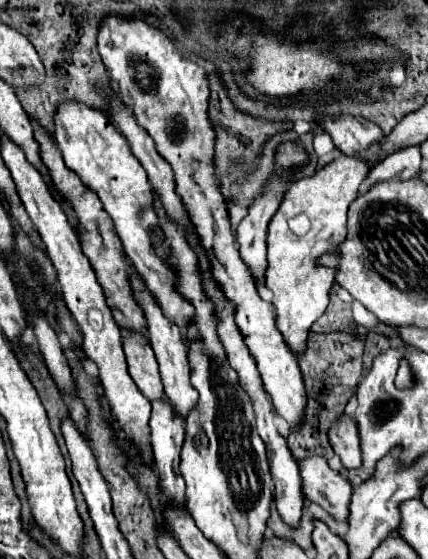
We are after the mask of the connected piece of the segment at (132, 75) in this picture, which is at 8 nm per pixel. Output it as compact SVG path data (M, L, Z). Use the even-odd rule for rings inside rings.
M117 16L105 18L99 28L99 54L111 80L119 86L123 104L133 108L137 124L149 132L155 140L155 148L159 148L159 154L175 172L179 196L183 196L183 204L187 204L187 212L191 212L191 220L195 220L195 230L203 240L203 248L207 248L207 254L211 256L215 280L219 280L219 286L227 292L229 300L235 300L235 322L255 356L265 392L269 394L275 412L285 418L291 428L301 426L307 410L307 392L297 356L287 348L281 332L275 328L275 308L259 298L251 272L247 272L247 266L239 260L227 204L223 204L215 176L211 176L215 132L207 118L209 84L205 70L195 62L185 60L161 30L141 20L129 22Z

